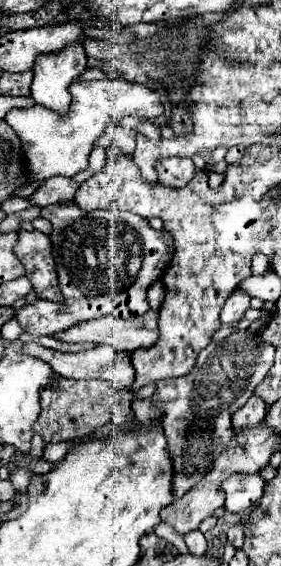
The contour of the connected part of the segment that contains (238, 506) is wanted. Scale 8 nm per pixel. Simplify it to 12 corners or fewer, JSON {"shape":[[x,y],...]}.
{"shape":[[260,474],[222,484],[228,512],[252,508],[264,494]]}

